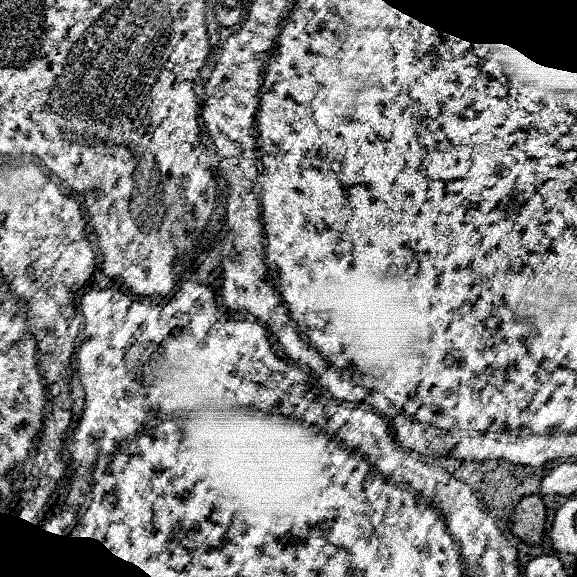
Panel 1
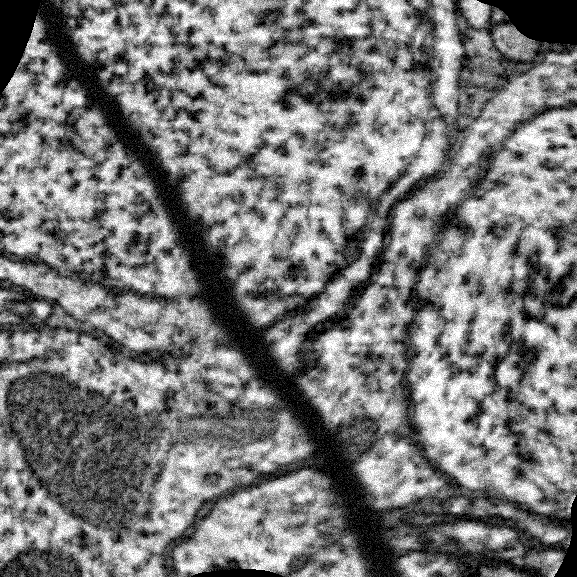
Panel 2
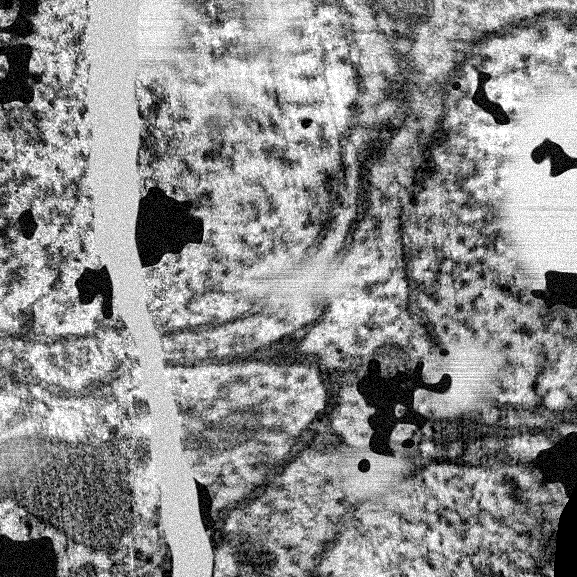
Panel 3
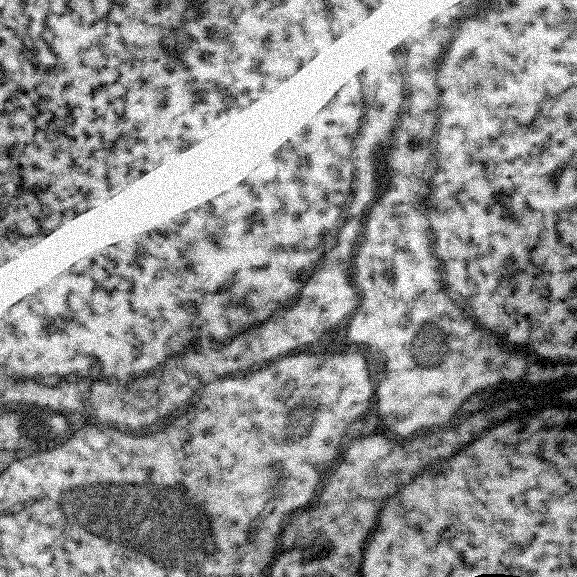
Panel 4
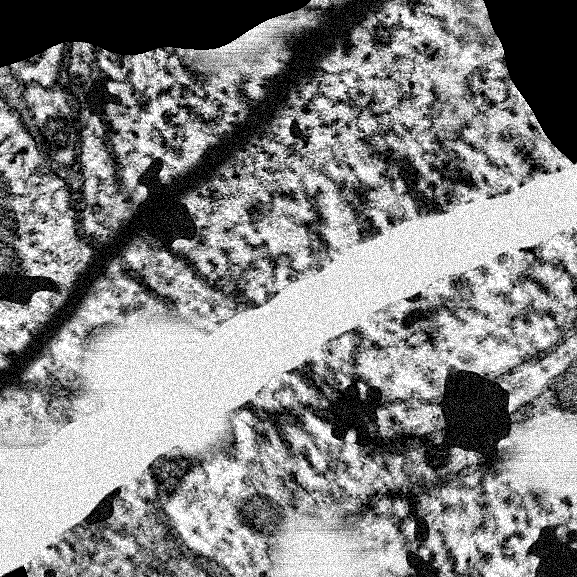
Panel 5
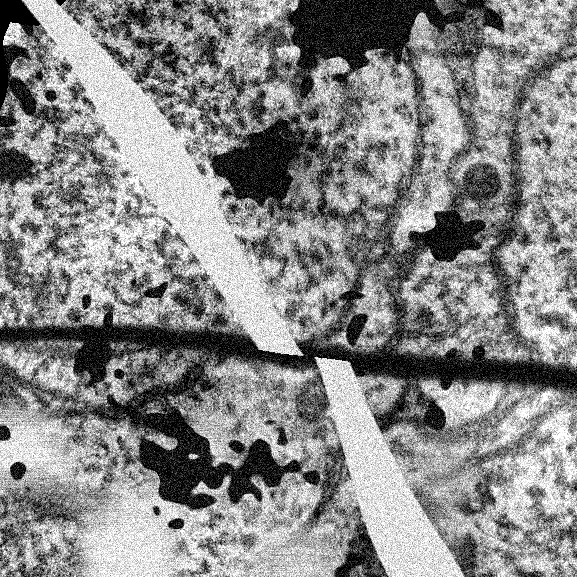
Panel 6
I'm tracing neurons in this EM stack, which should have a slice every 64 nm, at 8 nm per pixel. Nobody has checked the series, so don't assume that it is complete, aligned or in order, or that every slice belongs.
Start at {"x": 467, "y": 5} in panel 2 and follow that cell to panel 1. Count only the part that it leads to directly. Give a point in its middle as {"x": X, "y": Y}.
{"x": 564, "y": 479}

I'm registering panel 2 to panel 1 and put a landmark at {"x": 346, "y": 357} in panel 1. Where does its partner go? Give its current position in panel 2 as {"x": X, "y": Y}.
{"x": 332, "y": 249}

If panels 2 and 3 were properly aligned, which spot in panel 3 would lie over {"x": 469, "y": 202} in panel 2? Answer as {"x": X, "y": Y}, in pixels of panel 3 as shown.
{"x": 431, "y": 144}

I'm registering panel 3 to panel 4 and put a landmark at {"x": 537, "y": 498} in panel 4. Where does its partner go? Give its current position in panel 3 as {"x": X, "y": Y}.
{"x": 468, "y": 541}

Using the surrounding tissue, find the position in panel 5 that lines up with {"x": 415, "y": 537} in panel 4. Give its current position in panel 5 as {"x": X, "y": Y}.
{"x": 63, "y": 562}

